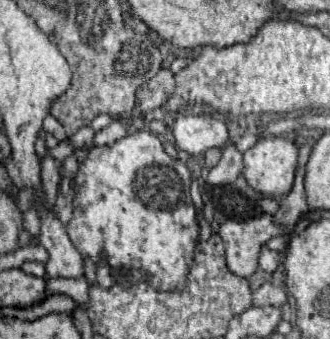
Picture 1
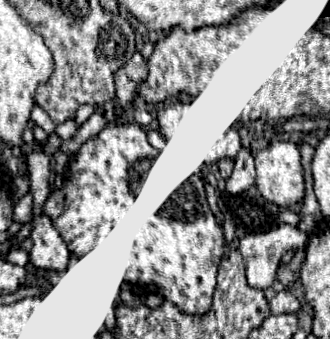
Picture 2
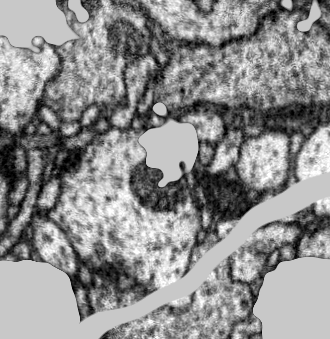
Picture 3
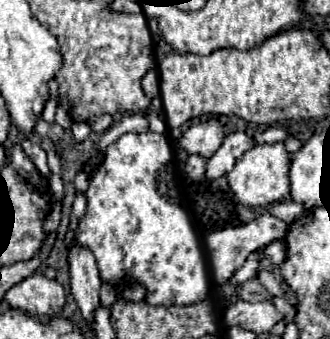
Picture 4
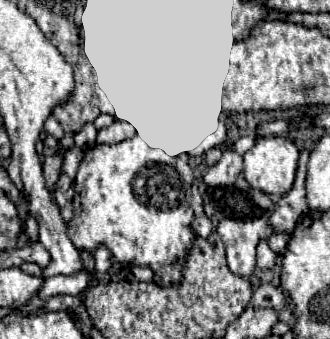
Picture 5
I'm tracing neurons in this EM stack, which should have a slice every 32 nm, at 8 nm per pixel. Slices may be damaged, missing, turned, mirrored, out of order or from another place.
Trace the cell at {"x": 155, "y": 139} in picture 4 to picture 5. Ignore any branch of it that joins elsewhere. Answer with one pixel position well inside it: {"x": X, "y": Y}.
{"x": 130, "y": 196}

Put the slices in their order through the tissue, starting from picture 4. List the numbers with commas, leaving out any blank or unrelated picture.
4, 3, 2, 1, 5

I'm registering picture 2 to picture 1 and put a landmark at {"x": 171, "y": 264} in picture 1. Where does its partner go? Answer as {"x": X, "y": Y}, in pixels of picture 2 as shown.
{"x": 195, "y": 279}

